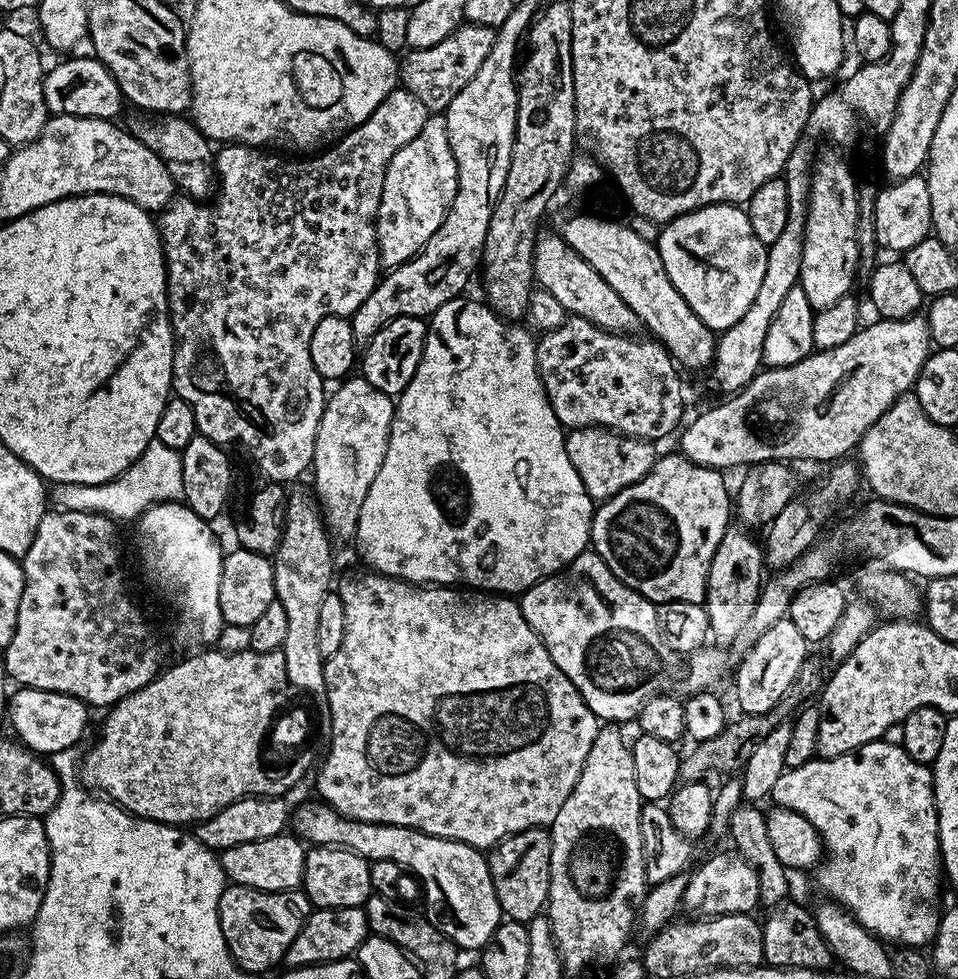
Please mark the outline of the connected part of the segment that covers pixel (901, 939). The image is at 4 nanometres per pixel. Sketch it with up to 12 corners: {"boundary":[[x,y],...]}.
{"boundary":[[881,738],[785,770],[817,886],[879,940],[936,938],[932,769]]}

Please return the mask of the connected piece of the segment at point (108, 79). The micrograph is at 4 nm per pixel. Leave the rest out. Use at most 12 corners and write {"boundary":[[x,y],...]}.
{"boundary":[[101,60],[45,71],[52,116],[112,120],[120,83]]}

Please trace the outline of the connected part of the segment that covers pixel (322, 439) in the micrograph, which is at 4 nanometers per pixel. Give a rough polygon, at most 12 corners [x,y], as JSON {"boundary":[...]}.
{"boundary":[[327,397],[311,467],[322,520],[355,537],[388,449],[393,397]]}

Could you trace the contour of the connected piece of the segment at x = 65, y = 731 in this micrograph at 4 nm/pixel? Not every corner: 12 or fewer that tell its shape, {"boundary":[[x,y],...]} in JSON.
{"boundary":[[23,686],[8,720],[37,754],[76,748],[89,705]]}

